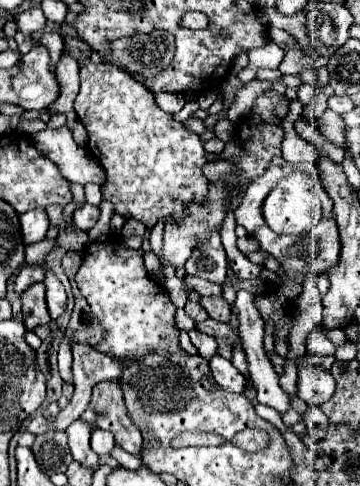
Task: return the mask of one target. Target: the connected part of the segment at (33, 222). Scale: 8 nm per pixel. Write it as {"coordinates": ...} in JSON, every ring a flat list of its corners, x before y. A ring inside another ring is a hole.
{"coordinates":[[31,209,27,213,19,215,21,219,21,229,23,229,23,243,31,245,37,241,43,241,49,229,49,219,45,209]]}

